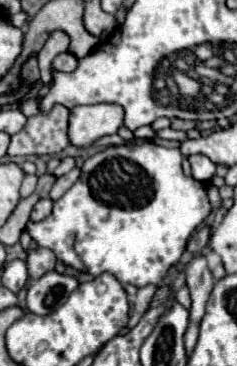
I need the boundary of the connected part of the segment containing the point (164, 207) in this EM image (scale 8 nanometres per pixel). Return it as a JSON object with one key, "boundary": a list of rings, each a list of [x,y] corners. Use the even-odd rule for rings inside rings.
{"boundary":[[[161,145],[107,147],[83,163],[79,181],[59,201],[55,201],[53,213],[47,219],[41,223],[29,223],[27,233],[39,243],[39,247],[51,249],[67,267],[75,267],[77,271],[85,271],[95,277],[101,273],[111,273],[123,285],[157,285],[181,259],[191,233],[213,209],[207,195],[207,185],[187,177],[181,161],[183,155],[179,149],[167,149]]]}

